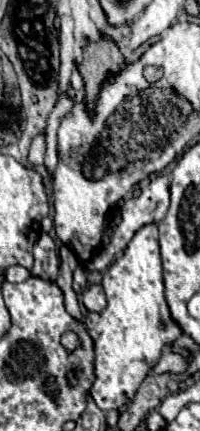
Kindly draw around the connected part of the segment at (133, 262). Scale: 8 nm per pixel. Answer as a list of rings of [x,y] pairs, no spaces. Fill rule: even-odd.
[[[142,227],[122,259],[116,259],[102,277],[102,287],[108,297],[108,307],[100,313],[86,315],[86,329],[94,341],[94,383],[90,395],[102,411],[126,411],[140,383],[158,363],[162,349],[170,347],[180,335],[180,325],[172,319],[162,281],[162,261],[158,247],[158,227]]]

